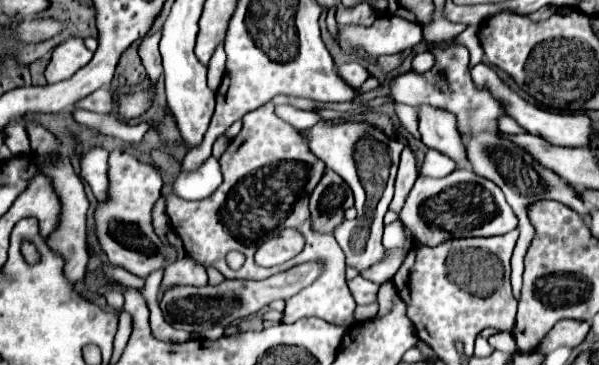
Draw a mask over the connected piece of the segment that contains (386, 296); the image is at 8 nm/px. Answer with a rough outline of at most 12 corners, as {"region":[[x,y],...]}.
{"region":[[391,282],[379,290],[379,318],[393,308],[397,290]]}

